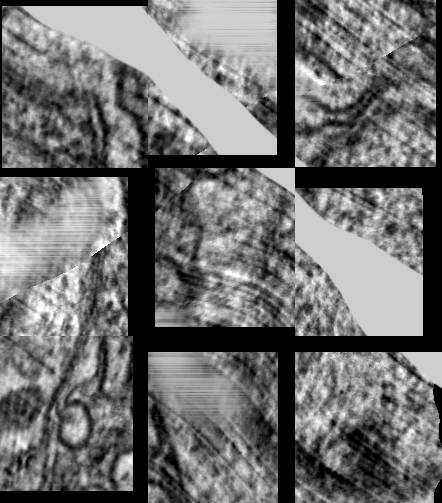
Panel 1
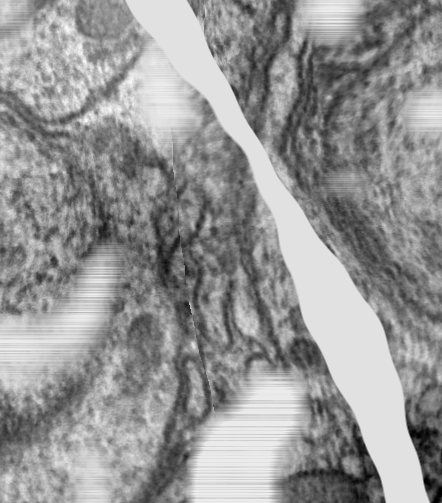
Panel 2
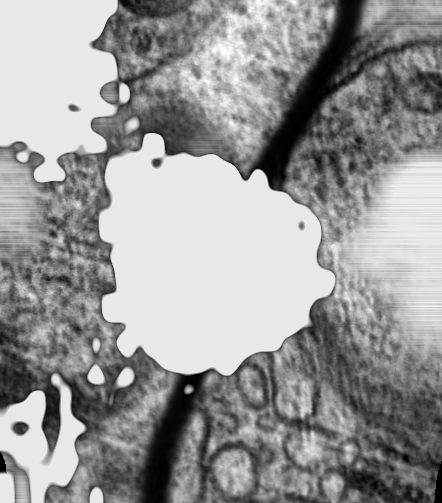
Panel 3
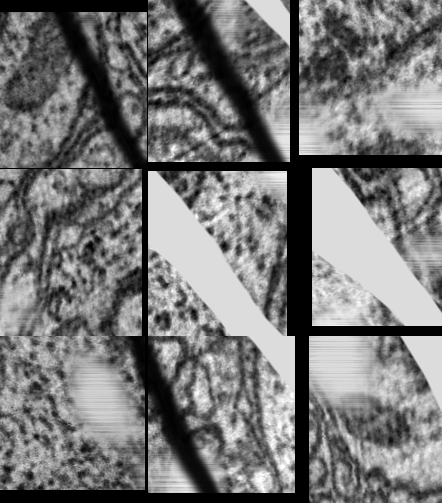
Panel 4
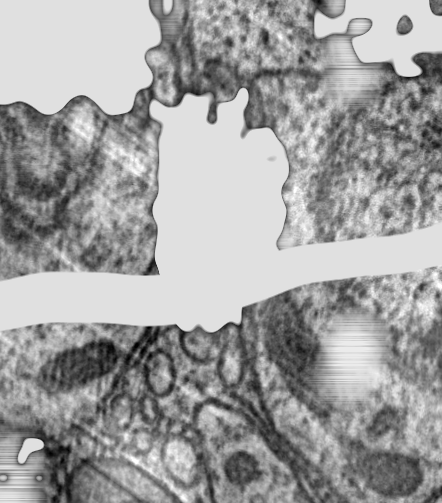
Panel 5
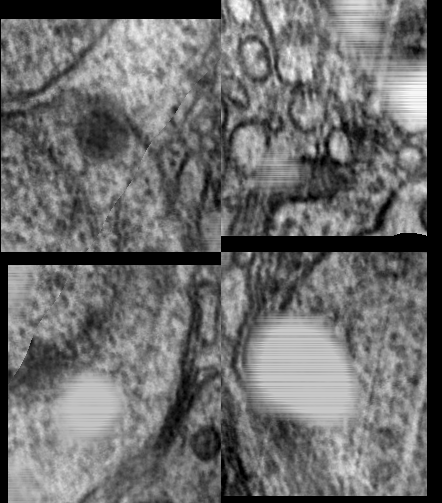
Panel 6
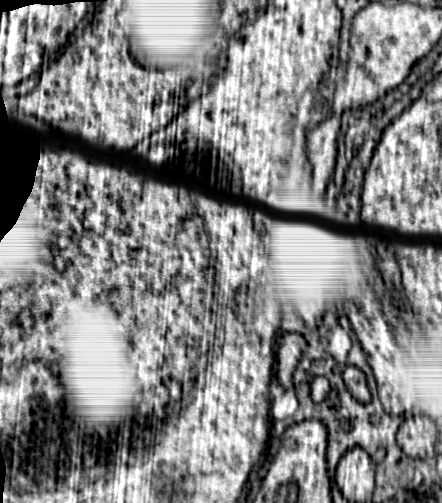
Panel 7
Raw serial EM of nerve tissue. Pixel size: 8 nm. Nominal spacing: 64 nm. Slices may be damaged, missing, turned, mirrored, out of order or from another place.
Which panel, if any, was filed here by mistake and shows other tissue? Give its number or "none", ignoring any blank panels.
none

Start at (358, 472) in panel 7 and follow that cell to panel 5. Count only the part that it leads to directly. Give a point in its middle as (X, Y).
(180, 458)

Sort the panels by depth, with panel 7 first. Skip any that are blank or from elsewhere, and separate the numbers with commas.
7, 3, 6, 2, 1, 4, 5

